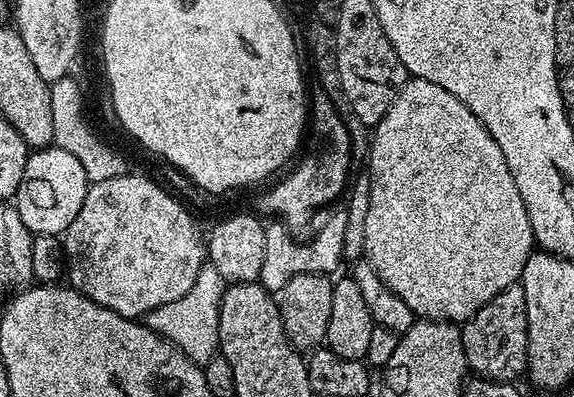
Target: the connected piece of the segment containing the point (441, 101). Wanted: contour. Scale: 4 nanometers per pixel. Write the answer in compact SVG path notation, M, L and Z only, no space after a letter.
M408 79L407 85L393 98L393 106L374 125L371 132L371 150L365 157L366 171L371 177L371 189L369 190L369 214L365 214L365 253L366 263L377 270L377 274L401 298L409 305L409 310L415 312L416 317L424 320L445 320L448 322L466 322L470 320L481 306L488 304L501 290L520 283L525 262L531 257L536 247L535 235L529 222L529 214L525 210L525 202L521 202L521 194L517 190L517 182L513 182L513 174L509 174L509 166L505 162L505 154L501 154L501 146L493 142L489 130L469 111L464 104L449 90L441 90L428 80Z

